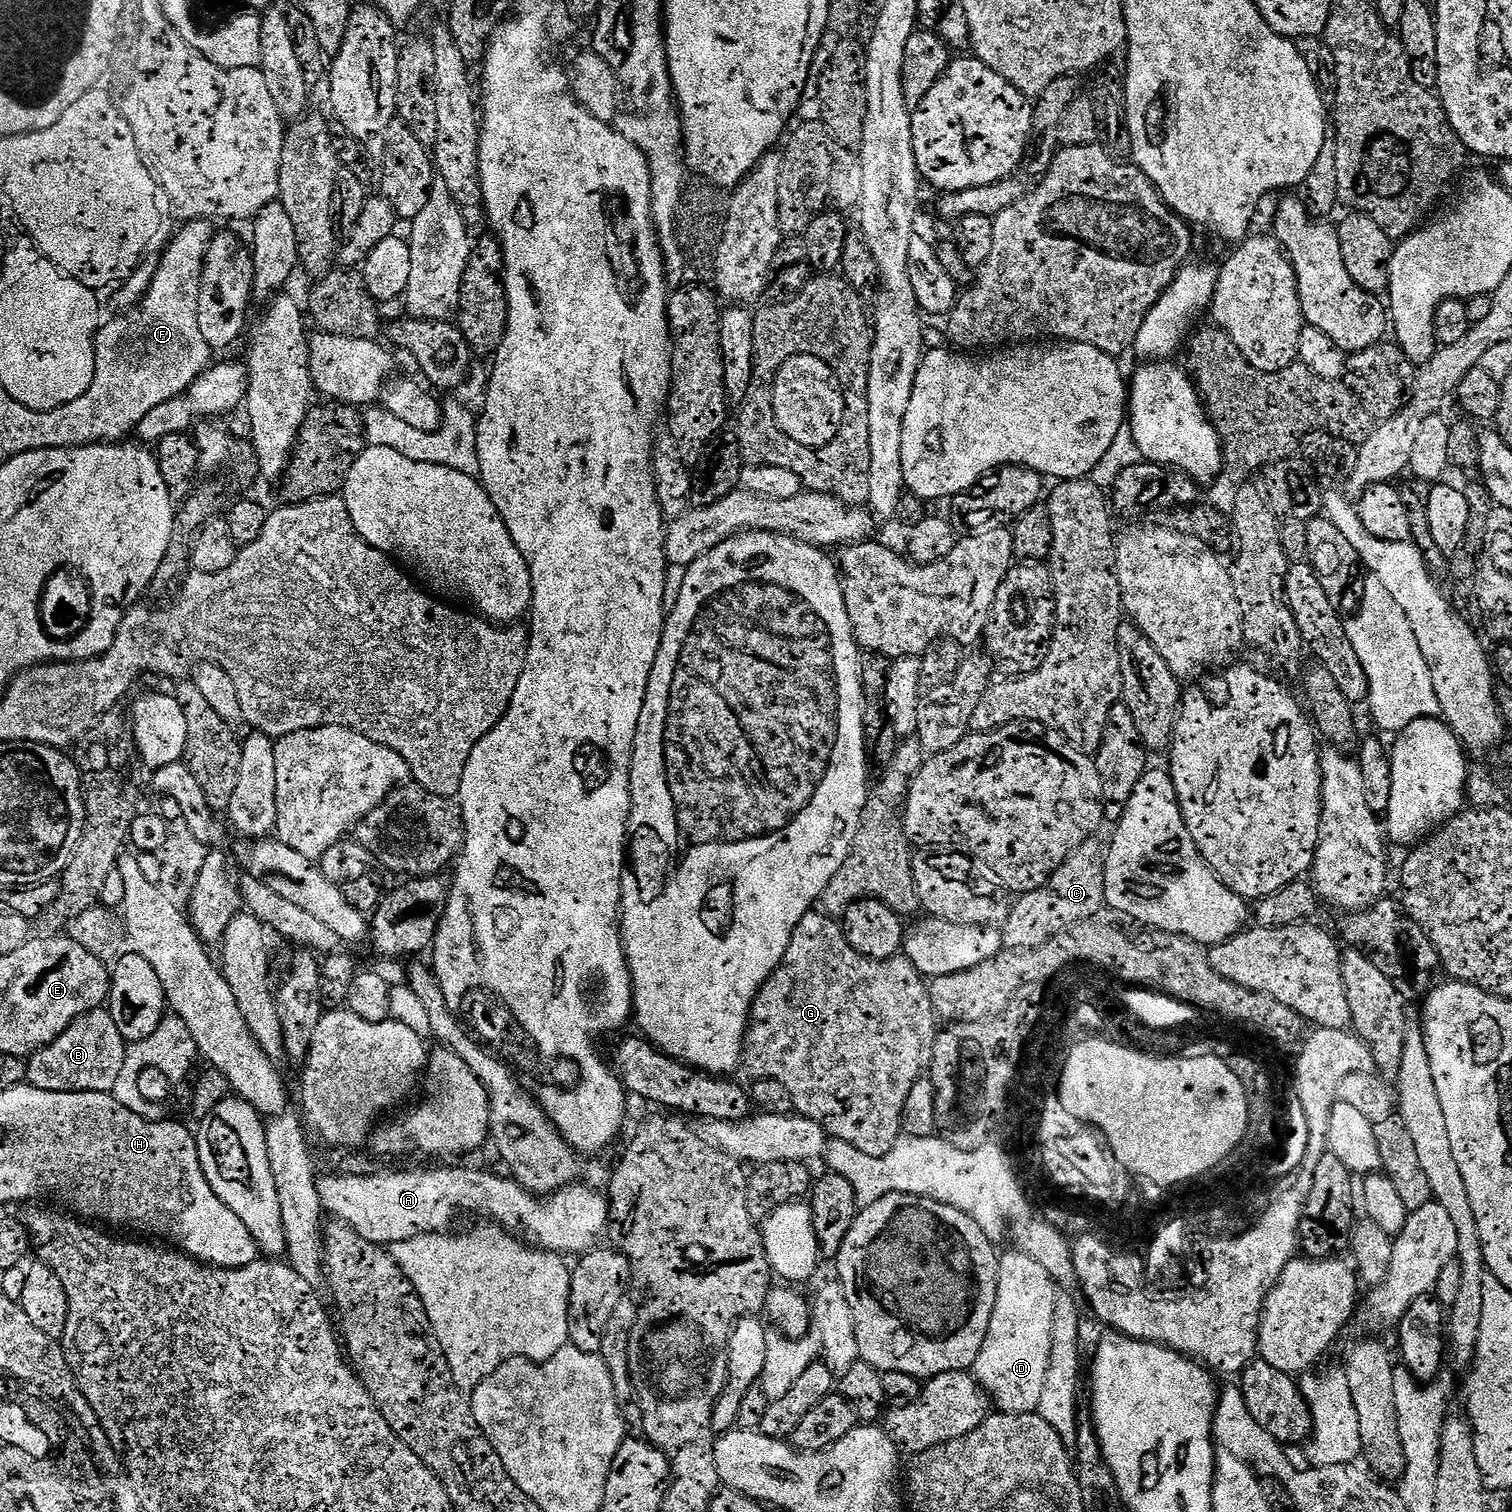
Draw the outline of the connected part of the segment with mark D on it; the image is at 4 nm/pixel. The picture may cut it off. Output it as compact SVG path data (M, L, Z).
M1009 1250L1000 1256L994 1315L990 1318L990 1330L986 1334L986 1342L982 1342L982 1350L978 1354L976 1364L984 1372L992 1368L992 1381L987 1381L986 1387L993 1405L1001 1413L1036 1412L1038 1402L1042 1402L1046 1370L1050 1370L1050 1342L1054 1334L1054 1310L1057 1299L1058 1285L1046 1270L1046 1266L1015 1250Z

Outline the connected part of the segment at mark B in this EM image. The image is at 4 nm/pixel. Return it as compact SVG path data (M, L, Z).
M107 1009L87 1012L75 1020L52 1044L32 1054L25 1079L33 1088L51 1092L106 1092L117 1084L128 1046Z

